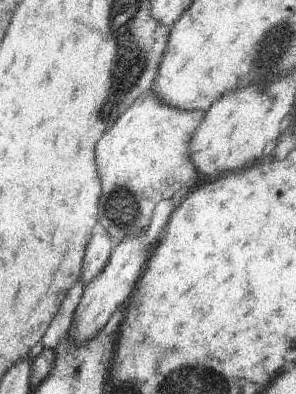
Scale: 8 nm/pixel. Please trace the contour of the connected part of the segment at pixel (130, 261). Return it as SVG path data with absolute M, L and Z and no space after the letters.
M145 233L137 237L125 238L115 243L107 265L103 271L86 286L74 313L74 323L70 327L67 337L72 338L75 344L84 344L87 340L93 339L112 318L119 305L123 305L135 283L142 276L142 271L148 260L151 246L145 246Z

